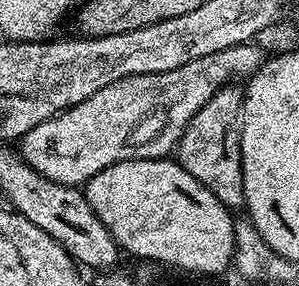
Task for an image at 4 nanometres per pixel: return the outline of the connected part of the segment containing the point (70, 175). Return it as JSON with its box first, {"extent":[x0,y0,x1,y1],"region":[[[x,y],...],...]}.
{"extent":[18,41,266,187],"region":[[[253,41],[234,45],[217,55],[198,57],[198,61],[190,61],[173,71],[122,77],[106,85],[106,89],[98,89],[94,97],[86,97],[86,101],[74,105],[69,111],[62,111],[42,121],[42,125],[34,125],[34,129],[30,129],[30,133],[26,133],[18,141],[20,155],[32,164],[39,175],[67,187],[87,184],[98,172],[115,163],[171,156],[177,150],[184,130],[201,114],[199,111],[211,101],[212,95],[219,93],[220,87],[226,86],[239,75],[251,77],[264,64],[266,52],[258,44],[259,42]]]}

